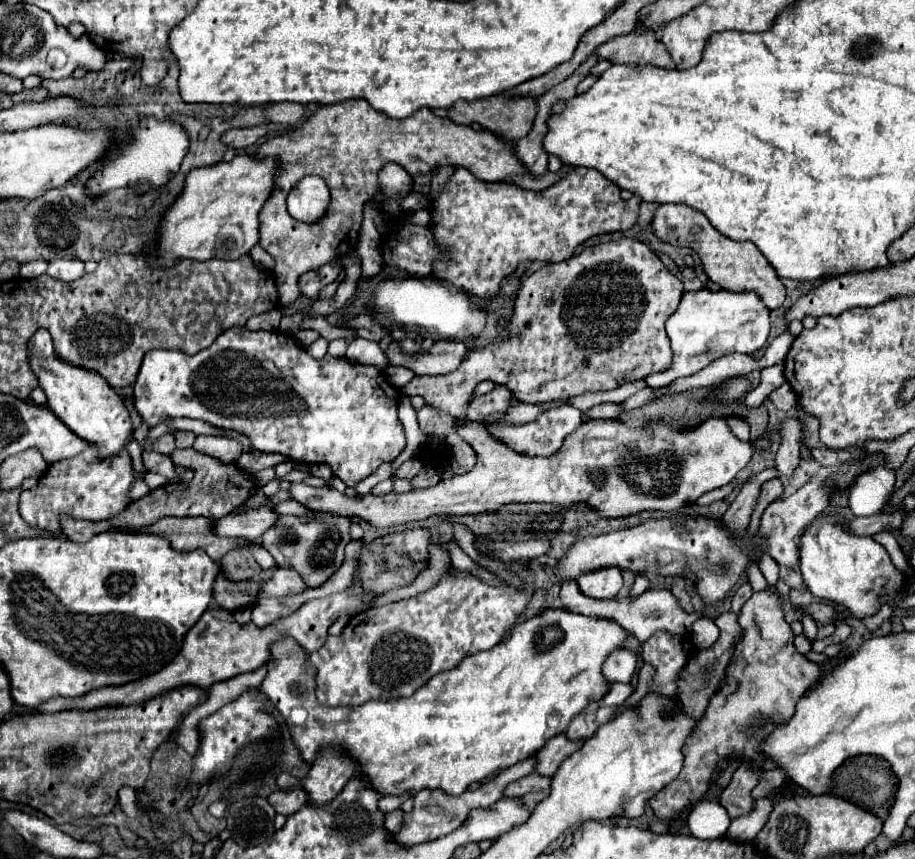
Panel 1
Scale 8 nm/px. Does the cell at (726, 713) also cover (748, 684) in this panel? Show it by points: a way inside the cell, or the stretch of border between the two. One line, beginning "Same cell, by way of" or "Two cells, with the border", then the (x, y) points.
Same cell, by way of (741, 700)

